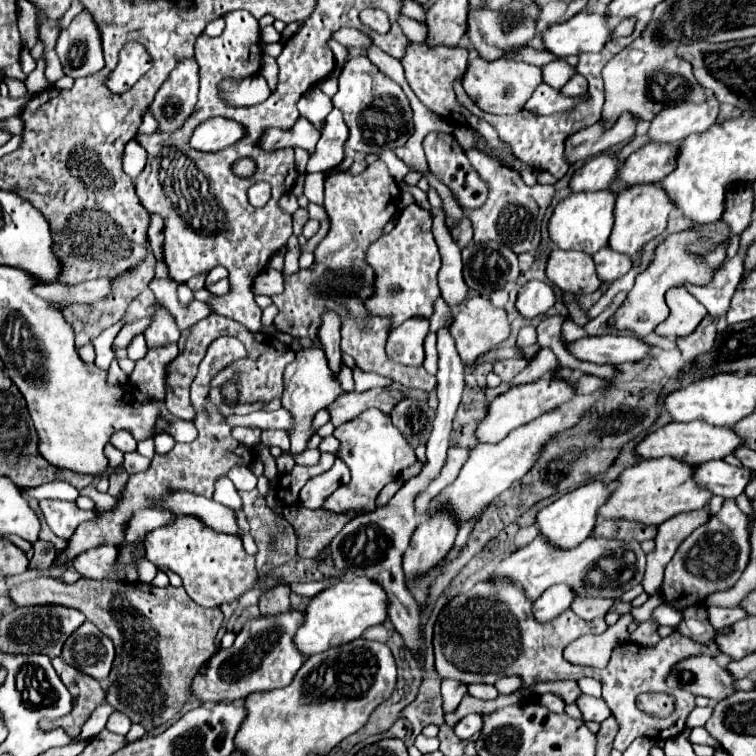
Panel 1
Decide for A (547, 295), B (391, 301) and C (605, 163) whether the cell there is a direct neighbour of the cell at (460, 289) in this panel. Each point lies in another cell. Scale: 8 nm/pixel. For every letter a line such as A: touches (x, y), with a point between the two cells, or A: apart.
A: apart
B: touches (438, 251)
C: apart

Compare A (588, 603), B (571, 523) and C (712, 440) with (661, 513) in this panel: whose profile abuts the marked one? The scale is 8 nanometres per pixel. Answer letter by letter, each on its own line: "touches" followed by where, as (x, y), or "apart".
A: apart
B: touches (604, 503)
C: touches (670, 457)

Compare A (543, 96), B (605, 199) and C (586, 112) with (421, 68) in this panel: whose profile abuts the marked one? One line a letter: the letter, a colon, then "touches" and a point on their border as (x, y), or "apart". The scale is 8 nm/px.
A: apart
B: apart
C: touches (473, 113)

